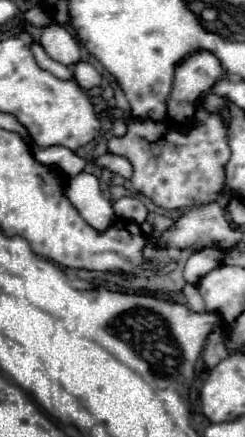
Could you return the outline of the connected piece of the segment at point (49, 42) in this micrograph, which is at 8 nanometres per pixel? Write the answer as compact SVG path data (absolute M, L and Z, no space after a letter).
M52 24L42 28L42 36L40 36L40 46L46 50L46 54L66 66L72 66L80 60L80 46L76 42L76 38L62 26Z

